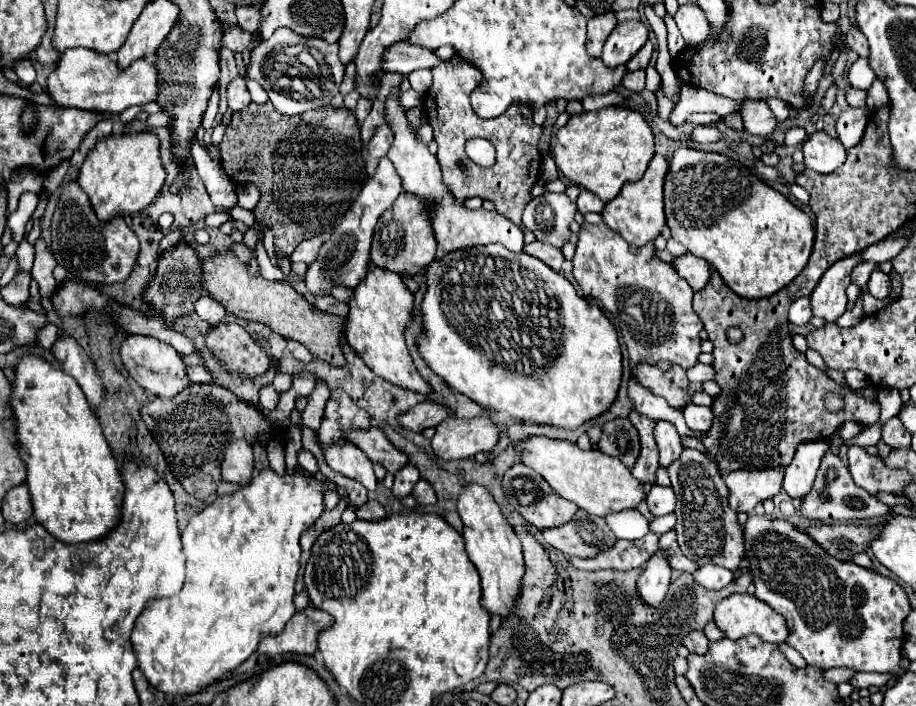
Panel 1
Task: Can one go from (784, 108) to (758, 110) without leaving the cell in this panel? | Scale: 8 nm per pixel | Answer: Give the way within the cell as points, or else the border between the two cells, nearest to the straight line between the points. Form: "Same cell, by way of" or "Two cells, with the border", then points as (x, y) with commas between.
Two cells, with the border (765, 100), (765, 102), (768, 104), (768, 107), (772, 110), (772, 113), (774, 113), (774, 115), (777, 117), (777, 120), (779, 120), (780, 122)

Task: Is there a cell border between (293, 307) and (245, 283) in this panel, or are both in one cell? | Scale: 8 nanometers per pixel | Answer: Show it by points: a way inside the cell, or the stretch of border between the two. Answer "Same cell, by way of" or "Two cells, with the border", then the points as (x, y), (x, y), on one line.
Same cell, by way of (267, 294)

